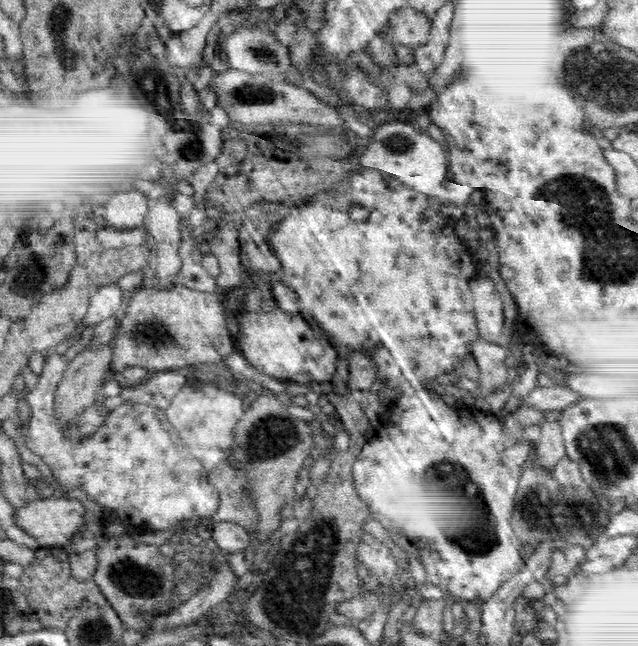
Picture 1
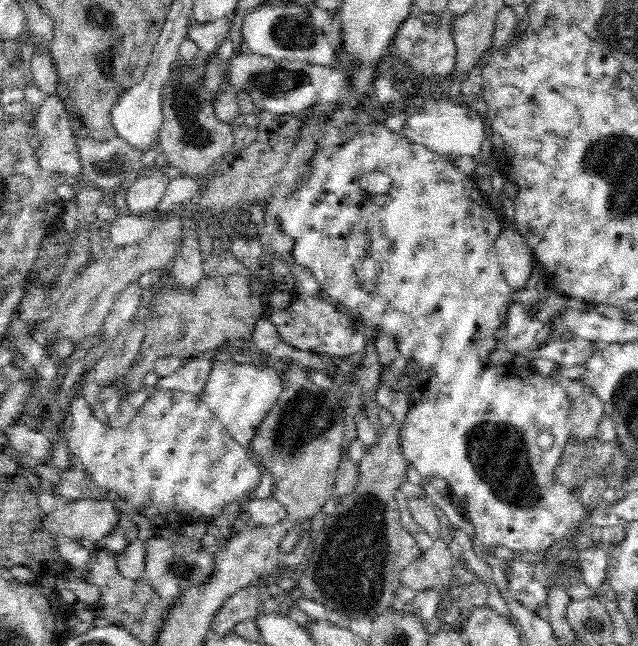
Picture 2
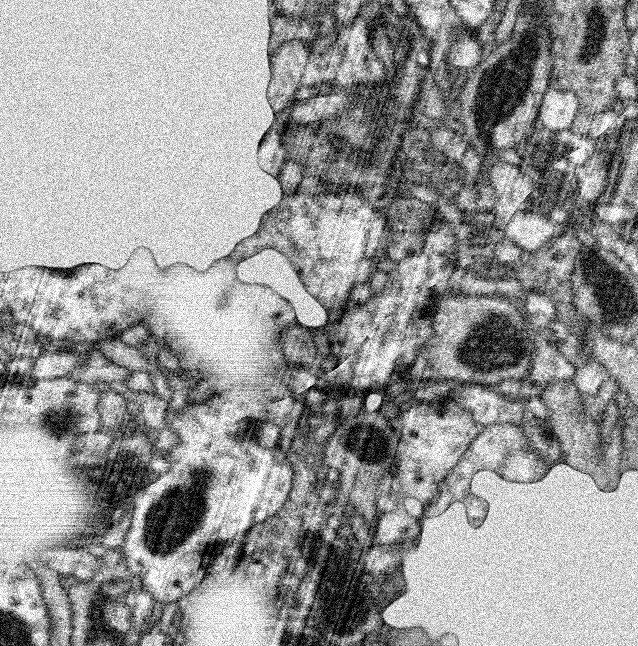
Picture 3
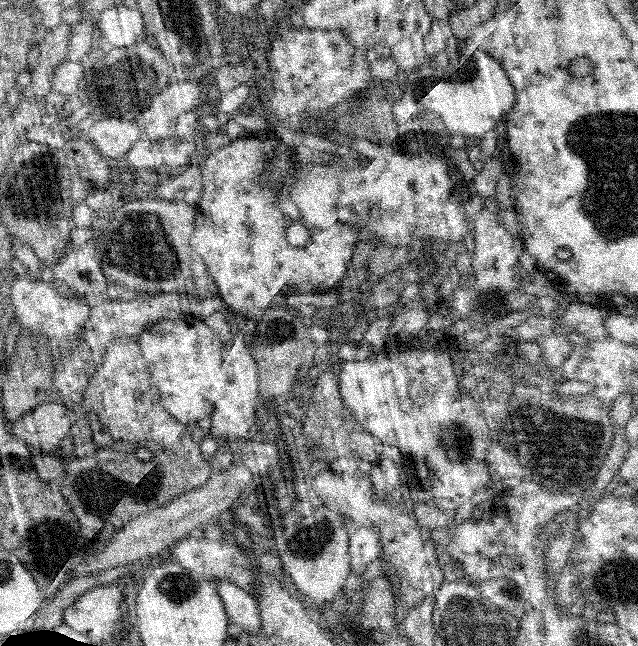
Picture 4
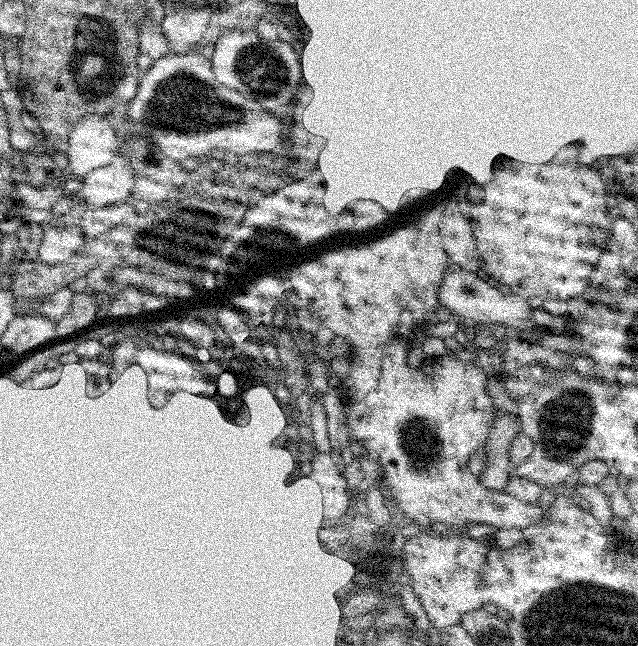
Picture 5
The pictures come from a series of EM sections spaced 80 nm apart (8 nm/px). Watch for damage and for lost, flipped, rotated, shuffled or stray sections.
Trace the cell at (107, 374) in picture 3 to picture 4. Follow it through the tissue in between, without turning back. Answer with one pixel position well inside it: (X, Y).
(586, 319)

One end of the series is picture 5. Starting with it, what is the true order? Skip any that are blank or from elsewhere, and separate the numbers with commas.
5, 2, 1, 3, 4

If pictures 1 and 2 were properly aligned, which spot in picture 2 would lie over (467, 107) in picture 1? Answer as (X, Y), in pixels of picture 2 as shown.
(503, 68)

